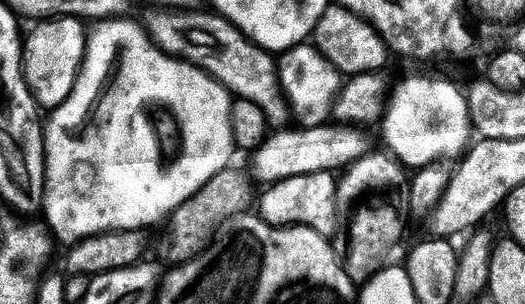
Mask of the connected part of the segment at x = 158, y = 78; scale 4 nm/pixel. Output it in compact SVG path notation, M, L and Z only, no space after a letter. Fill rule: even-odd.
M110 18L100 21L97 28L88 33L87 47L85 49L85 60L81 63L81 72L77 76L75 86L67 98L58 108L52 109L50 118L47 120L45 128L45 203L43 205L43 220L47 225L50 233L58 241L61 240L65 246L72 246L80 243L81 240L87 240L92 236L101 236L104 232L135 232L138 230L152 229L152 224L157 224L160 220L168 221L177 208L188 202L192 196L205 184L211 182L216 175L219 175L225 168L230 167L229 160L235 153L233 135L231 134L231 106L234 97L221 83L208 76L201 69L196 68L193 64L188 64L185 60L177 60L169 56L159 48L149 36L144 27L141 28L135 21L130 18ZM147 100L163 100L169 106L175 108L179 116L135 116L139 108Z

